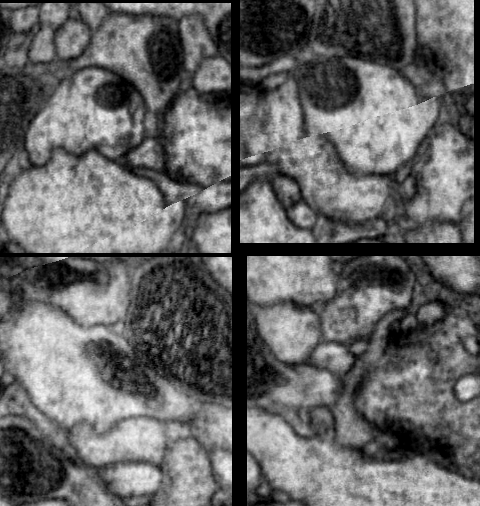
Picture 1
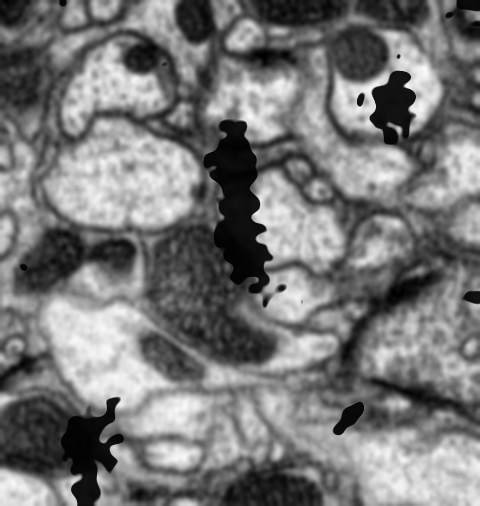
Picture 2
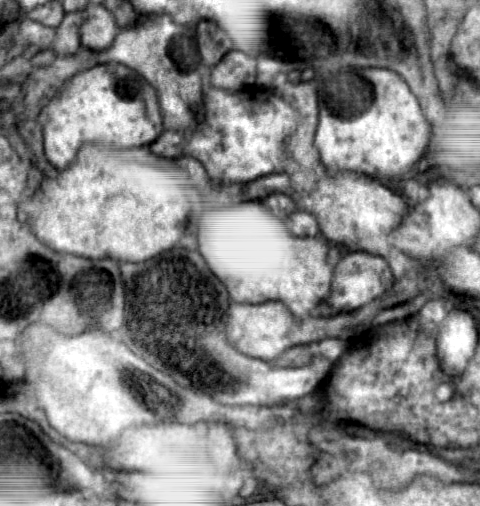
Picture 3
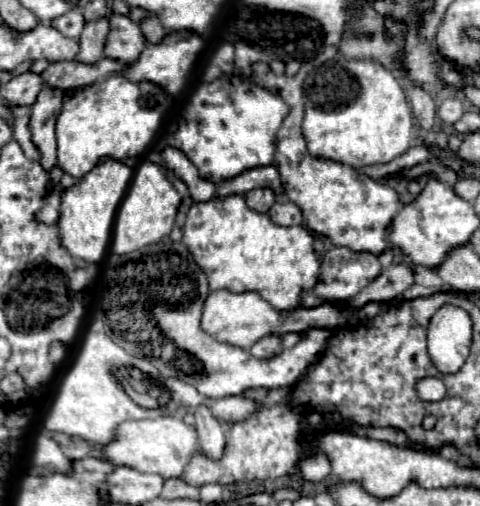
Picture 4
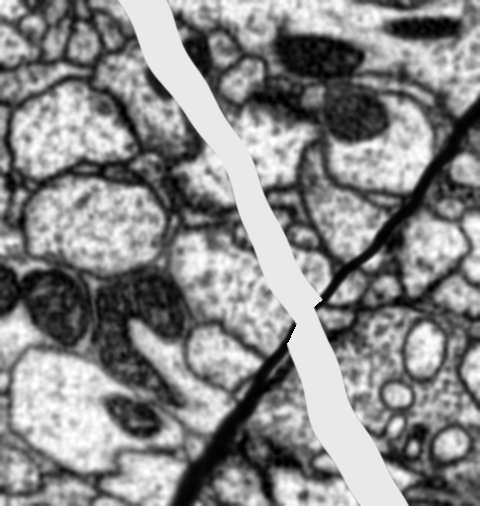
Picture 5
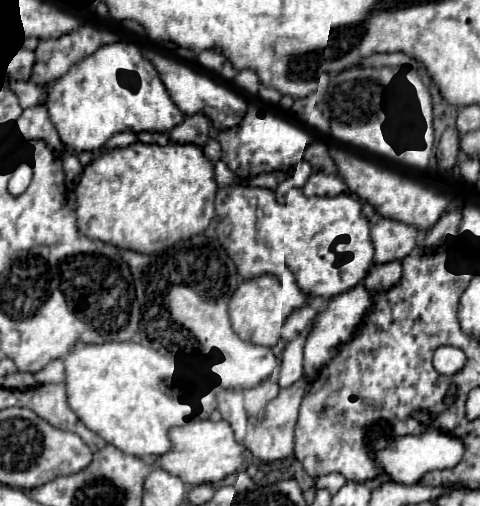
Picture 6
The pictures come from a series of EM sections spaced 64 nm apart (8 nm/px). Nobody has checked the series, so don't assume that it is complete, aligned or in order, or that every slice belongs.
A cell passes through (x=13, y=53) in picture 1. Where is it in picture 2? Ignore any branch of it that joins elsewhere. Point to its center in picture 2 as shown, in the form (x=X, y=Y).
(x=37, y=39)

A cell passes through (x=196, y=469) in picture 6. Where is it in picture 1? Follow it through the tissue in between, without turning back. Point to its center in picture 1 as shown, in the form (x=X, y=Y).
(x=135, y=438)

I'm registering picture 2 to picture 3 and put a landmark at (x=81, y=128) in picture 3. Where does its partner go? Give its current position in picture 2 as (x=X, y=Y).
(x=95, y=101)

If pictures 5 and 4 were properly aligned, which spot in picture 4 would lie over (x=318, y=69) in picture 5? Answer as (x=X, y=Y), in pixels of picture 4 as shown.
(x=294, y=48)

